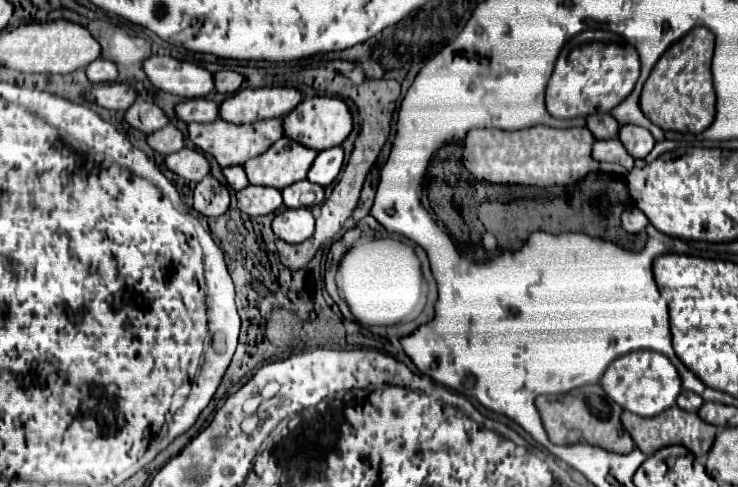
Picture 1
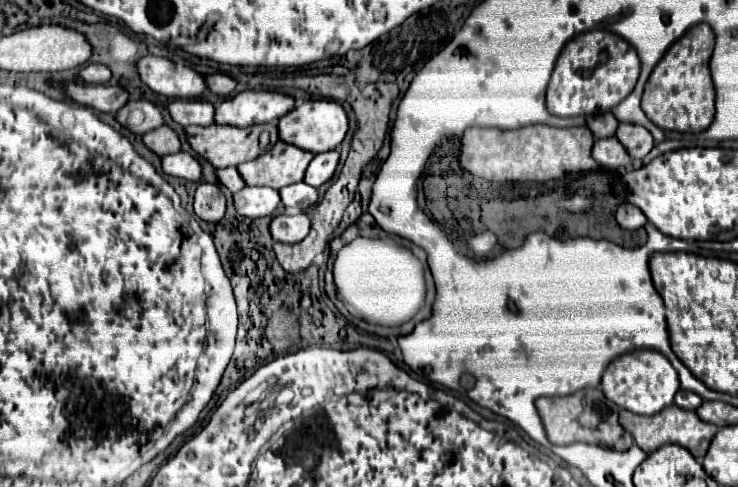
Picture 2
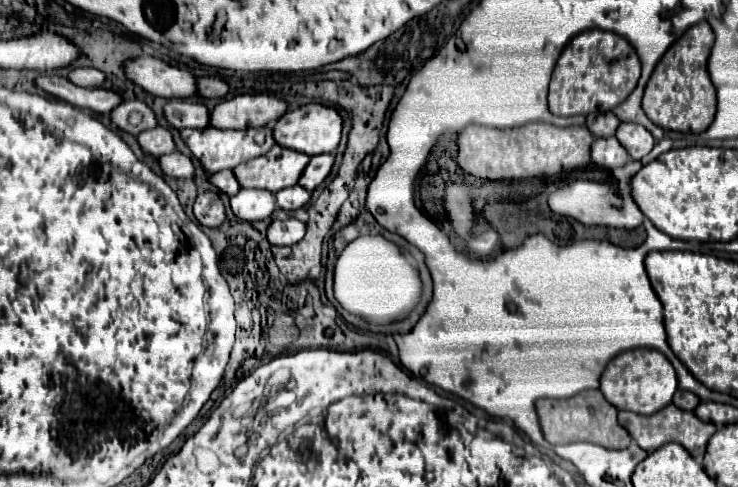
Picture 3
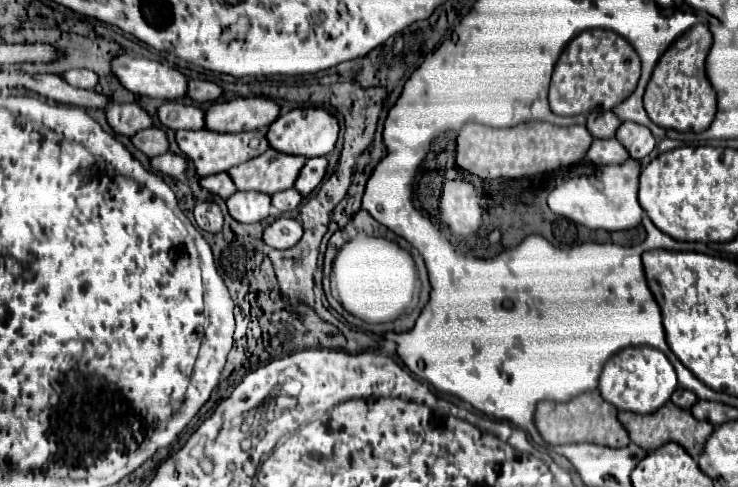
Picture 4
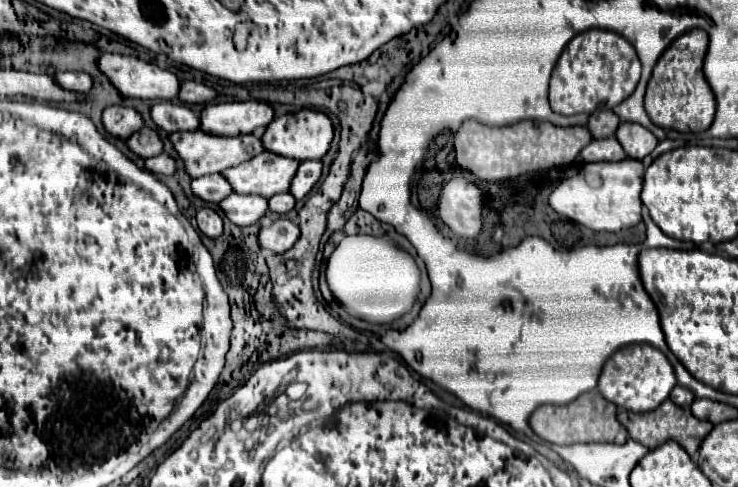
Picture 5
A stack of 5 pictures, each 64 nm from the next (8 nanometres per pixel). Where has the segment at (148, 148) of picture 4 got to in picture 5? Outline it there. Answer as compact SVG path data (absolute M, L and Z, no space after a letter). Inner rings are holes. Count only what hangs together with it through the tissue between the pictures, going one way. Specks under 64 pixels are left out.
M142 128L138 132L134 132L128 140L126 146L130 152L134 152L140 158L150 158L150 156L158 156L162 152L162 140L158 138L158 134L152 128Z

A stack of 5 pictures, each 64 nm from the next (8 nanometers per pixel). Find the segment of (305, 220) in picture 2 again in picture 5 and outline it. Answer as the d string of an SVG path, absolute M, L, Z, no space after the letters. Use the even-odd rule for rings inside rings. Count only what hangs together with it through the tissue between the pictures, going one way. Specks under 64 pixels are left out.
M278 218L274 220L270 226L262 226L258 232L258 244L264 250L270 250L274 254L284 254L286 250L290 250L294 246L294 242L300 236L300 228L286 220L286 218Z

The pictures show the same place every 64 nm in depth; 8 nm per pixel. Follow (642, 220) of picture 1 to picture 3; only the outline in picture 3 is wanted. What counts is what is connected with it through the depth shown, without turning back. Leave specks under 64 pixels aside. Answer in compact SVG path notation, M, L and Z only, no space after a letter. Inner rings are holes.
M628 162L626 166L612 170L612 186L604 186L598 182L590 182L590 180L576 180L574 184L556 190L554 194L550 194L548 204L554 212L570 216L586 226L608 226L608 228L636 228L642 224L644 214L640 212L638 204L634 202L632 194L630 194L630 180L632 176L642 168L640 162Z

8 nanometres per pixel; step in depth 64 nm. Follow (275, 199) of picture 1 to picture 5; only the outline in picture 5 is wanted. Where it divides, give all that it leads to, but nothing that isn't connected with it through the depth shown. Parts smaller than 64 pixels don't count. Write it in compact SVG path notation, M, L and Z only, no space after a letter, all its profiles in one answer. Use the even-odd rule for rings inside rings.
M230 194L220 202L222 212L236 226L252 226L268 212L268 200L262 196Z

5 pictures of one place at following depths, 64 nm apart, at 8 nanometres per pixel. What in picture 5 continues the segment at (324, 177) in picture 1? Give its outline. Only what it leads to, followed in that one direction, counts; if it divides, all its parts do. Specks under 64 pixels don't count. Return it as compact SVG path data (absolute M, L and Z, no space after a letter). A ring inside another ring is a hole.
M304 160L300 164L300 168L298 168L288 192L294 194L296 200L302 200L312 190L312 186L318 182L320 174L322 174L322 164L320 162L306 162Z

